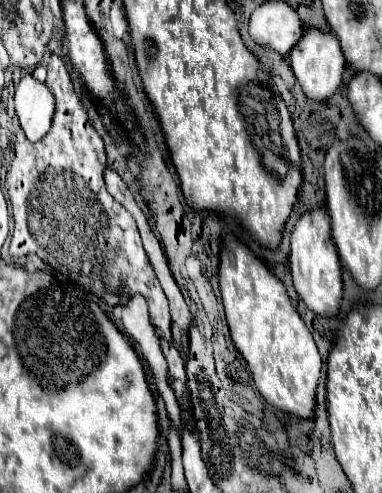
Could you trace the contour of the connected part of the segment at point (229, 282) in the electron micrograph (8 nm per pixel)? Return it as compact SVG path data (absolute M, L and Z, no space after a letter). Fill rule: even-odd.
M229 235L221 245L221 263L219 263L219 285L221 285L221 299L225 305L225 317L231 331L231 339L237 351L247 361L255 387L265 397L265 401L281 411L287 411L297 417L311 417L315 407L315 387L321 375L321 355L317 351L315 339L307 329L305 321L297 313L287 295L287 289L281 279L277 279L271 269L235 235Z

